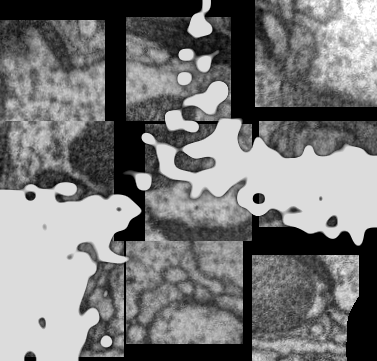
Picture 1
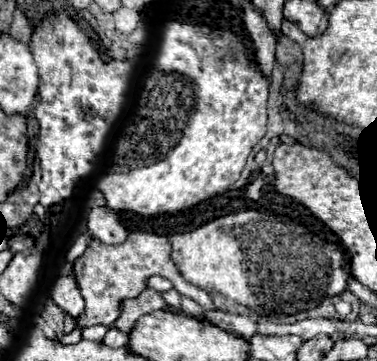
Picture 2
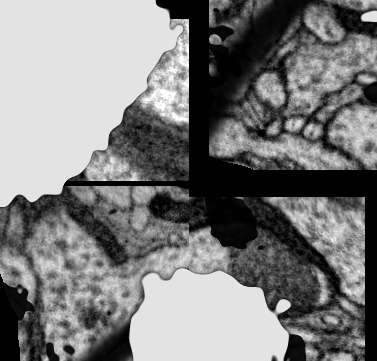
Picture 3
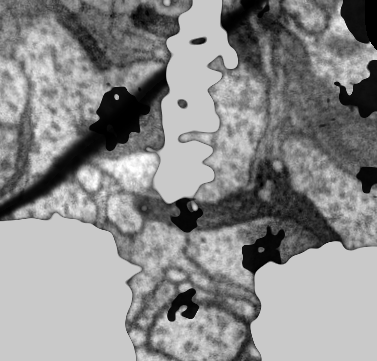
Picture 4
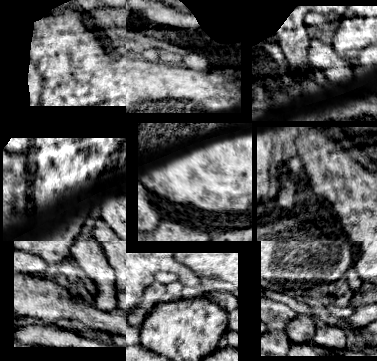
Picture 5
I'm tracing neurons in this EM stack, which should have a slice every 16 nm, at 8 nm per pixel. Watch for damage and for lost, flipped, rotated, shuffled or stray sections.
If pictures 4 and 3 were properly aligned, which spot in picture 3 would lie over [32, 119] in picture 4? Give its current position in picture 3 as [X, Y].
[41, 318]

